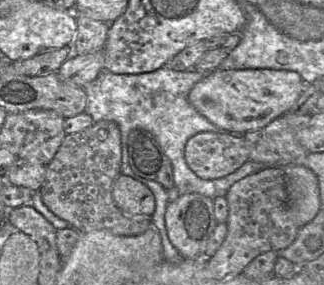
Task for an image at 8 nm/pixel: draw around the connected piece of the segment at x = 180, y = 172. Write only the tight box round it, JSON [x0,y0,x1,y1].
[83,67,265,264]

